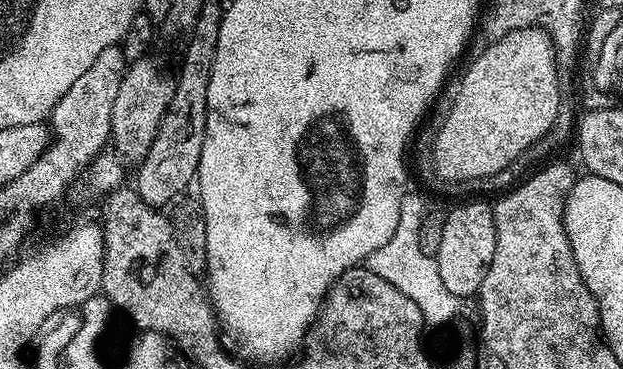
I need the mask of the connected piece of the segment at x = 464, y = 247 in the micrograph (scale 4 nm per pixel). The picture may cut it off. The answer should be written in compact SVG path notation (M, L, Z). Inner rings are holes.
M463 201L467 203L459 203L452 211L448 210L445 214L445 230L441 233L441 249L437 249L435 256L435 264L441 273L441 281L445 281L445 289L449 289L449 293L453 293L461 301L467 301L467 298L478 296L481 289L481 281L485 281L485 273L489 273L489 265L493 261L493 249L497 249L497 225L495 224L495 213L492 204L487 201L479 201L483 203L471 203L475 201Z

